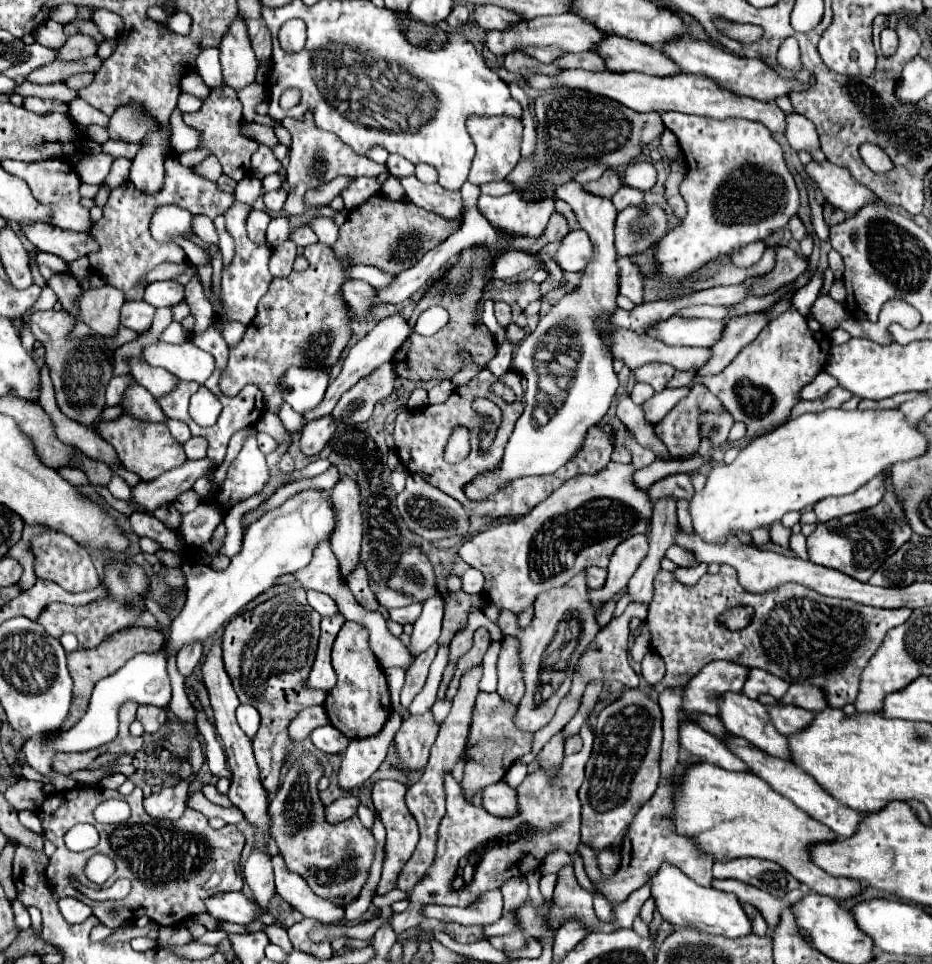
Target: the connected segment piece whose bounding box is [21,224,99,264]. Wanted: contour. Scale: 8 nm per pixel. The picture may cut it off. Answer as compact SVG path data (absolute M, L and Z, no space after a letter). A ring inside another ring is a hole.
M29 224L23 226L21 230L27 236L27 240L35 244L35 248L55 254L69 264L77 258L89 256L95 250L99 250L99 244L89 234L79 234L47 224Z

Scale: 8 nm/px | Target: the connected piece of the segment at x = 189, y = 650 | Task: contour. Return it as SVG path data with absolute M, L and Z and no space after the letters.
M191 642L191 646L183 646L183 650L179 650L179 654L177 654L177 668L179 668L179 672L187 678L191 672L193 672L193 668L199 664L199 660L201 660L201 644L199 642Z

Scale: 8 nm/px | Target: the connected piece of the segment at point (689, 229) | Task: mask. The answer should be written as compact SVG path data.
M665 112L661 118L665 128L677 136L687 162L687 176L679 186L687 202L687 216L661 239L654 256L661 284L671 286L709 260L783 228L797 216L799 190L783 160L781 146L759 122L711 120L679 112Z

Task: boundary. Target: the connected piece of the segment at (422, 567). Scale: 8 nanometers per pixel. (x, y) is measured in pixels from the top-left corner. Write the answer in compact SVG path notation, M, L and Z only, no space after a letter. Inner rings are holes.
M409 546L401 554L397 568L393 568L387 580L387 586L395 592L401 592L413 598L413 602L419 602L419 604L439 594L433 566L419 546Z

